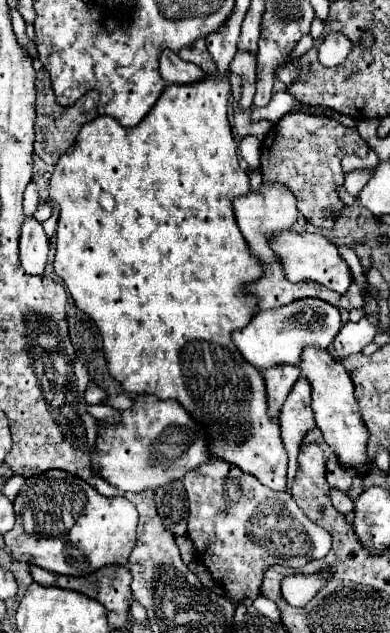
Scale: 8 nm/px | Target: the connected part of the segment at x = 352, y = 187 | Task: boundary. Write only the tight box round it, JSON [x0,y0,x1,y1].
[344,169,368,195]

